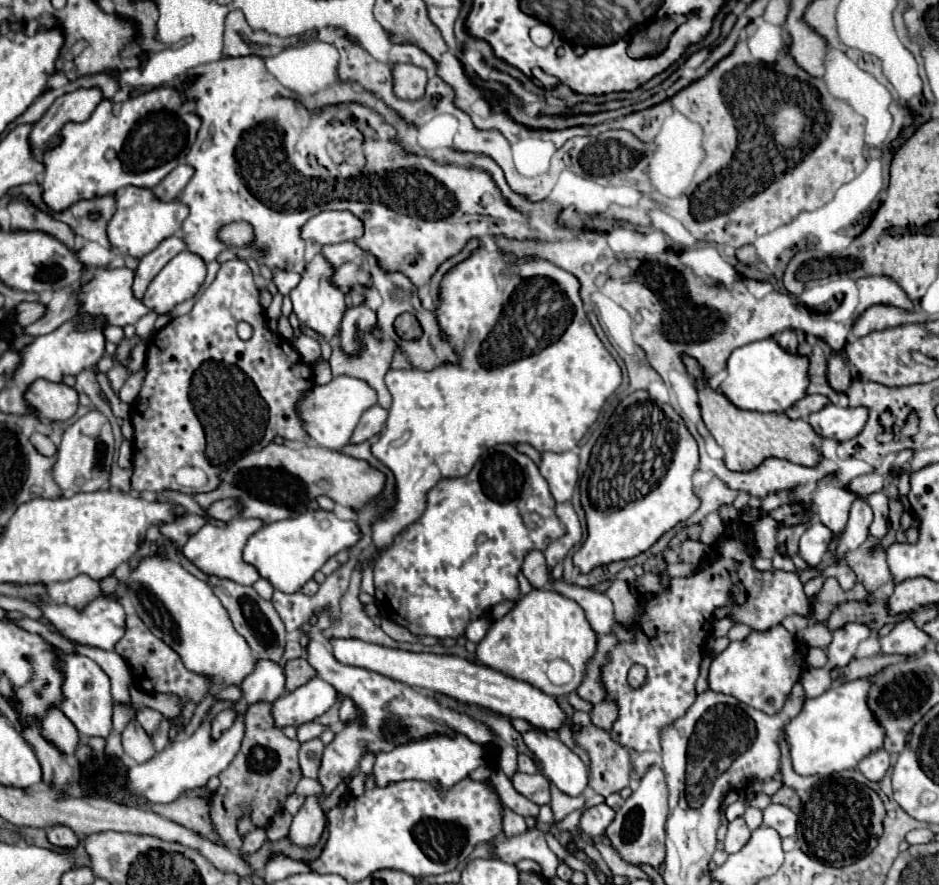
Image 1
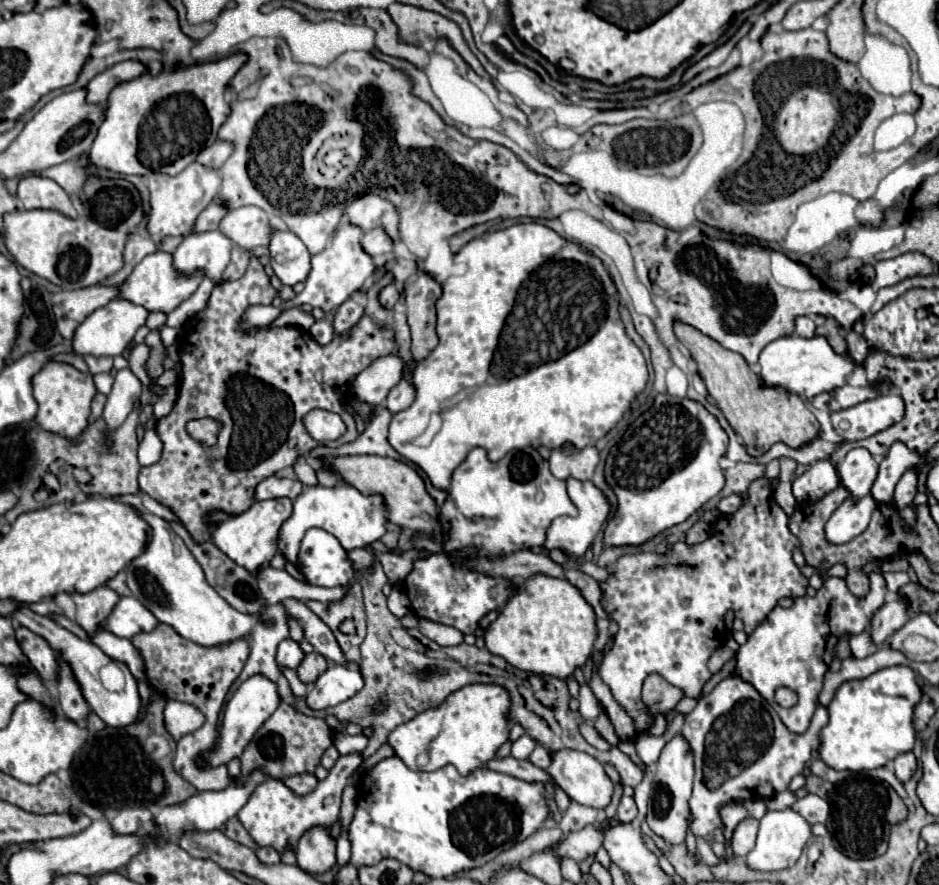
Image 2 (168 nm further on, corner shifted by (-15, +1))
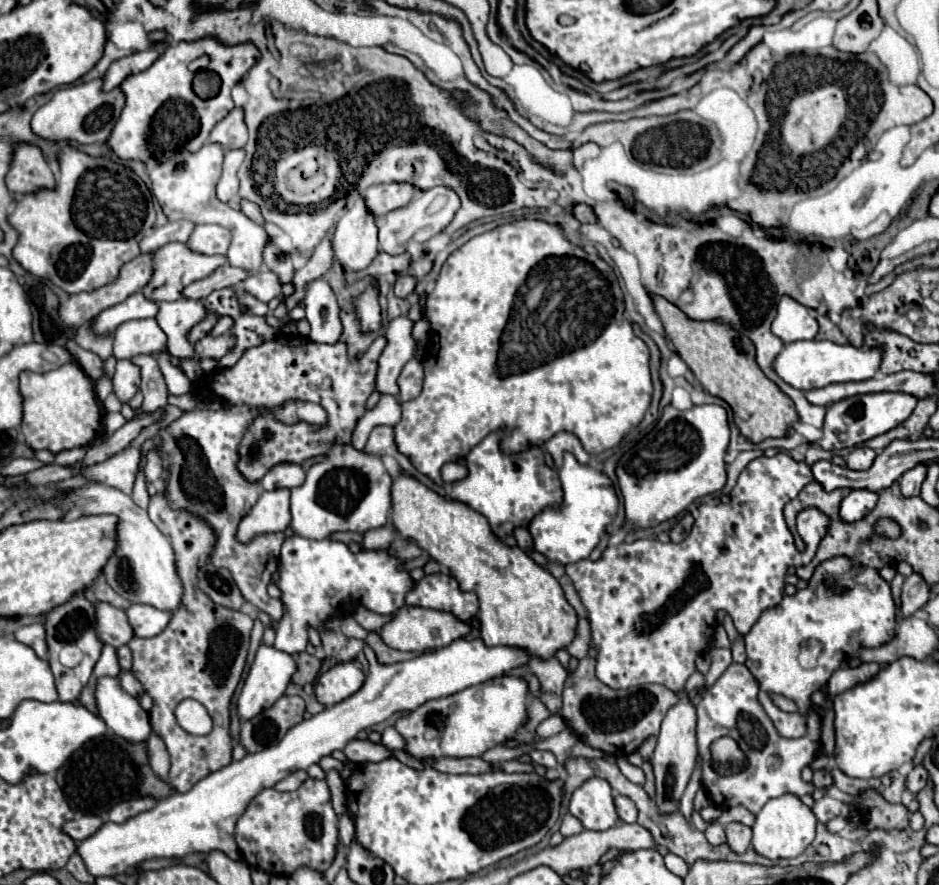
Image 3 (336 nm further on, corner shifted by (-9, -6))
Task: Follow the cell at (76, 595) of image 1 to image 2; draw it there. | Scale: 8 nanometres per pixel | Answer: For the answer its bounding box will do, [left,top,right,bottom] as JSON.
[72,586,120,634]

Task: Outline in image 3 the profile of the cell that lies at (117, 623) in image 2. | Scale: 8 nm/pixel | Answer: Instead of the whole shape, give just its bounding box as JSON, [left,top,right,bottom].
[126,605,172,637]

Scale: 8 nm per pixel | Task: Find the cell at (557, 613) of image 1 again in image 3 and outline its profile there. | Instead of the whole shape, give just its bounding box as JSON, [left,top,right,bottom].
[390,473,578,661]

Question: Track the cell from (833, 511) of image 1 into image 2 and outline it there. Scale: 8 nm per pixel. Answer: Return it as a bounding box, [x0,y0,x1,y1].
[838,448,878,500]

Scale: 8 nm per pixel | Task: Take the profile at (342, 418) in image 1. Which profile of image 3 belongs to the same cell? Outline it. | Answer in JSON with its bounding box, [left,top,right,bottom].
[376,317,414,395]

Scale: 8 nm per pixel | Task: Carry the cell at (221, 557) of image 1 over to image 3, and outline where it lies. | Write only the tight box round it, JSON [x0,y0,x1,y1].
[236,491,290,543]

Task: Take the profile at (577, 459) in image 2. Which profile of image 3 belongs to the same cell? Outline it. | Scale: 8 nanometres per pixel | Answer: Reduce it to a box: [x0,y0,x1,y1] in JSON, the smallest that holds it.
[546,433,590,469]

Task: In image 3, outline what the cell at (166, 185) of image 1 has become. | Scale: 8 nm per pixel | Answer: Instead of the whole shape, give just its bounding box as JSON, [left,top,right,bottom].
[208,109,246,153]

